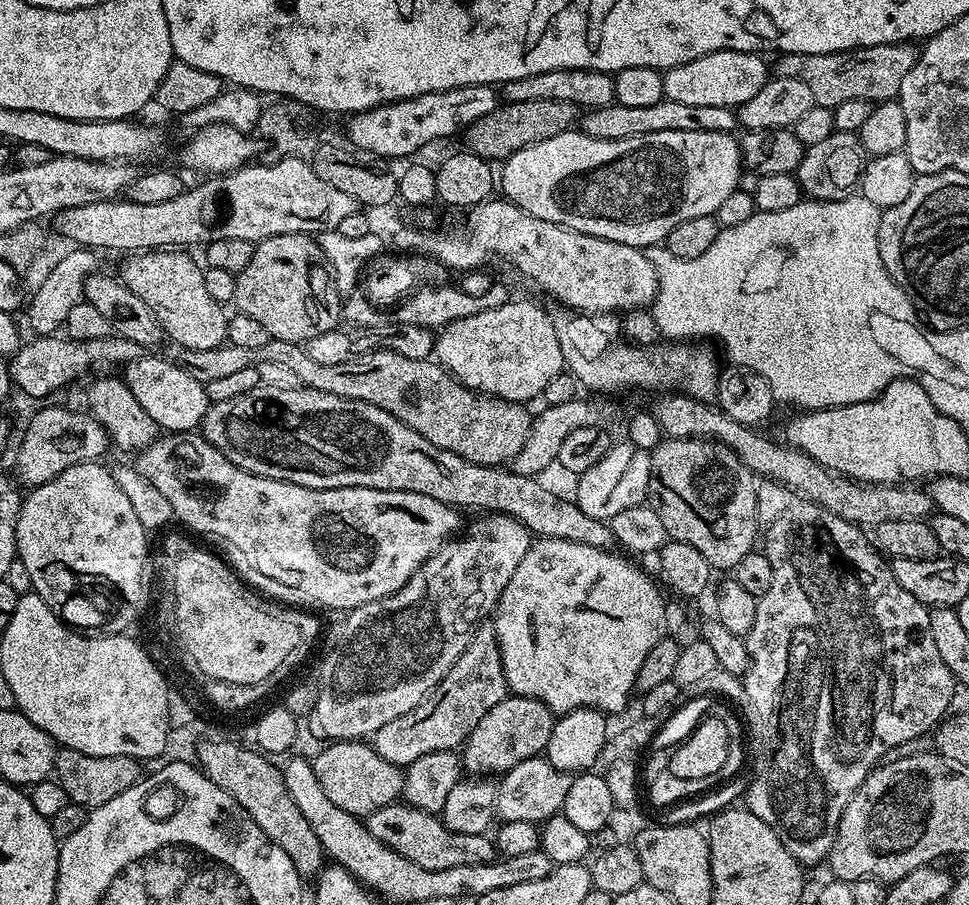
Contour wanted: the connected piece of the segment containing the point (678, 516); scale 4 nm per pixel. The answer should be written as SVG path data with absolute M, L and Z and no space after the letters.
M691 436L690 438L678 438L677 440L664 438L661 441L661 444L656 448L656 452L654 448L654 451L651 453L651 458L655 479L658 481L658 484L660 480L661 486L664 487L660 492L658 511L666 526L669 537L694 546L694 550L698 550L698 554L706 557L713 569L729 568L729 570L735 570L739 566L739 563L742 562L742 558L750 554L758 544L758 533L761 531L761 526L760 521L756 519L756 515L758 514L757 477L740 461L738 454L734 450L730 450L725 444L719 444L717 440L702 440L699 436Z

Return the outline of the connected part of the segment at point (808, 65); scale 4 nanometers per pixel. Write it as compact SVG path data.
M915 43L879 44L869 48L853 48L851 52L834 54L784 54L774 64L775 71L781 76L798 78L805 86L810 86L817 105L834 109L842 102L851 99L864 99L871 102L895 100L900 95L902 78L910 74L918 55Z

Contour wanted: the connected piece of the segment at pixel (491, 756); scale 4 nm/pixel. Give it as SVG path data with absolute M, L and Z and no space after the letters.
M509 694L474 726L462 748L462 768L468 774L503 774L518 762L541 755L550 742L557 717L540 700Z

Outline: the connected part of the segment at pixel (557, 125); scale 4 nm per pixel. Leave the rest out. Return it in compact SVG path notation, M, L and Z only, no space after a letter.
M508 102L467 128L466 146L475 156L481 156L486 161L503 162L518 150L534 146L534 142L546 142L546 138L573 131L581 116L581 109L570 102Z

